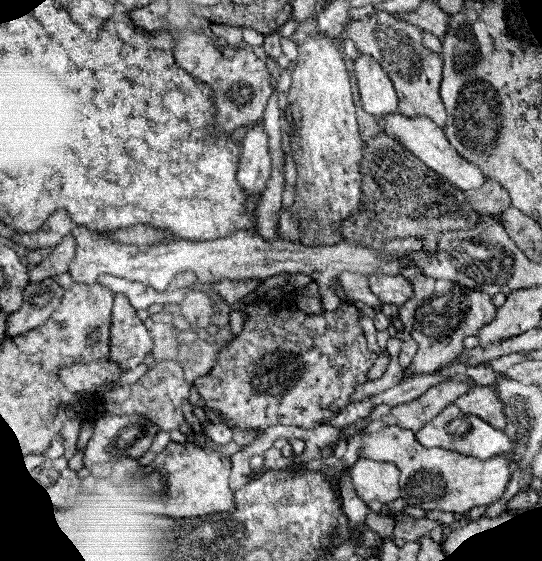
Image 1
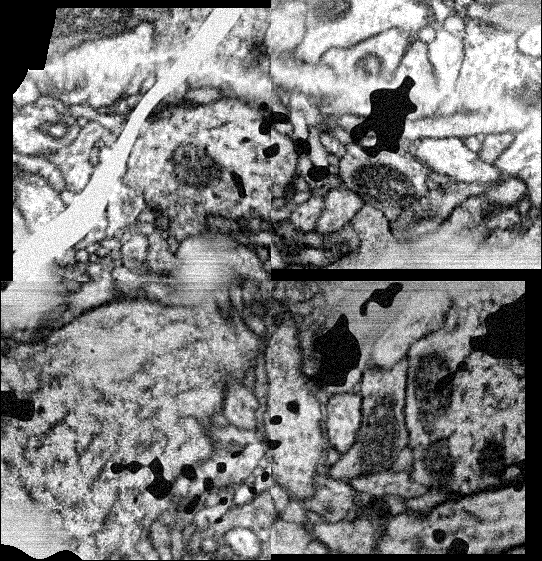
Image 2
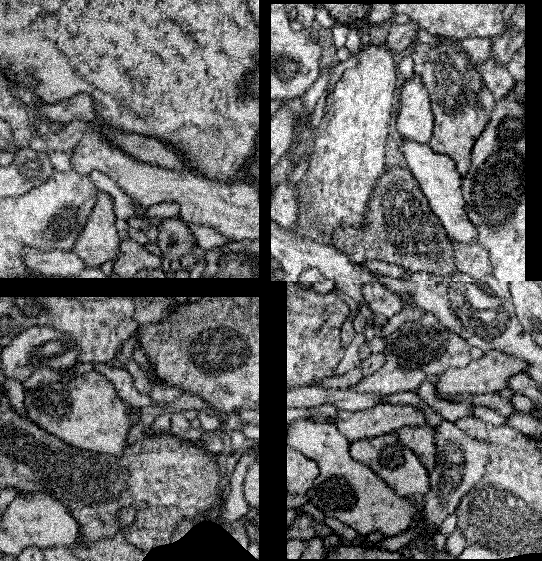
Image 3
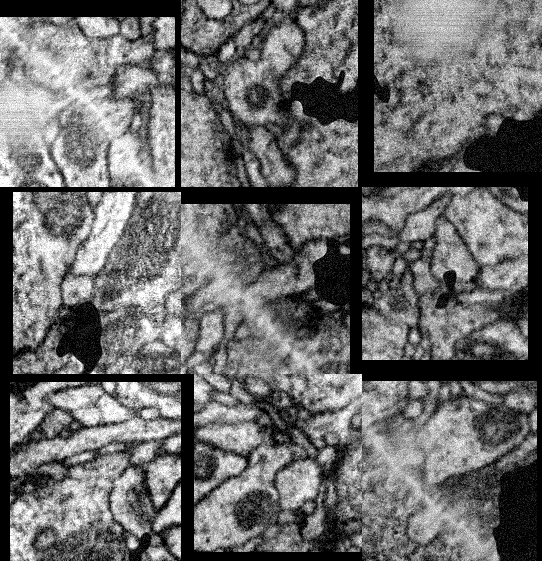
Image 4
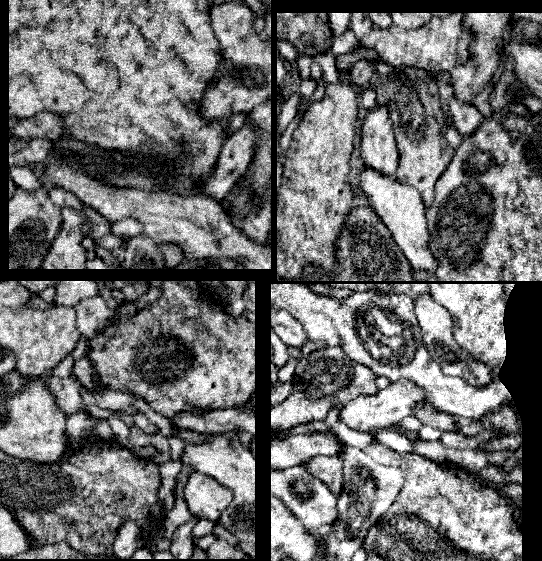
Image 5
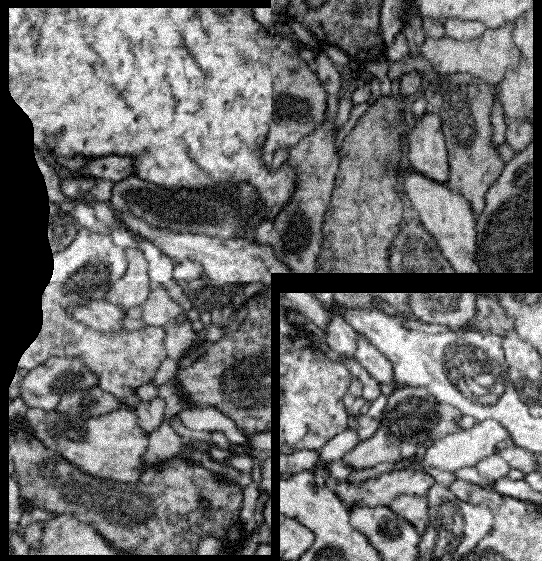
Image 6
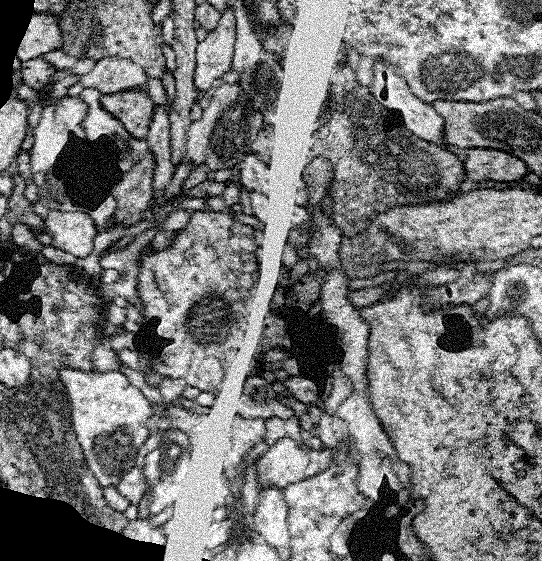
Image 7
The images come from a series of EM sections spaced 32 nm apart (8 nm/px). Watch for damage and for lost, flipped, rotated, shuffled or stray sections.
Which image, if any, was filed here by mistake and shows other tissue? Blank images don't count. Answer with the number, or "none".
none

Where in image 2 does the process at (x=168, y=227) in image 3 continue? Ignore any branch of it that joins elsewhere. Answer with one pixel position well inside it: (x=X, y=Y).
(x=137, y=248)

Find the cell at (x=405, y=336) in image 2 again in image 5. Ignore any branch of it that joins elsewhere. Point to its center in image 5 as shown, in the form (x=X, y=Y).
(x=398, y=205)

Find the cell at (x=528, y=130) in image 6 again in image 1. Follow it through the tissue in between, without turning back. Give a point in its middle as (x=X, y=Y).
(x=429, y=17)

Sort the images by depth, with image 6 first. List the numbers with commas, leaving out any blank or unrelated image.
6, 5, 3, 1, 4, 7, 2

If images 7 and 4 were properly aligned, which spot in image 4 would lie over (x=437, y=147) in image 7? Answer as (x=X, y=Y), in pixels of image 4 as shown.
(x=134, y=197)

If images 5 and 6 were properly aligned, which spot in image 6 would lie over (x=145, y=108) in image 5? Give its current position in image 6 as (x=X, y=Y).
(x=211, y=153)

